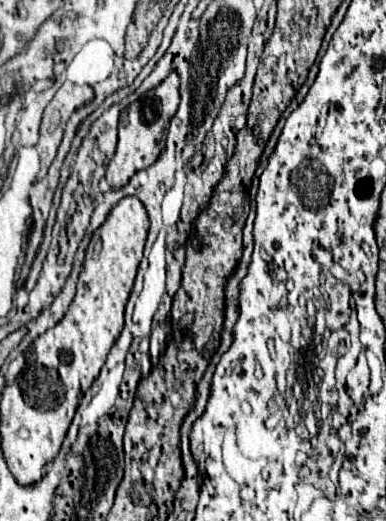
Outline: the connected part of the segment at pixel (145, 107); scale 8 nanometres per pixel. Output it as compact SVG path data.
M172 73L156 89L144 93L138 101L134 101L128 109L120 113L118 149L106 169L106 181L110 189L122 189L134 173L156 163L166 143L166 129L168 129L166 125L170 125L170 119L176 115L176 109L180 103L178 85L180 85L180 79L176 77L176 73Z

